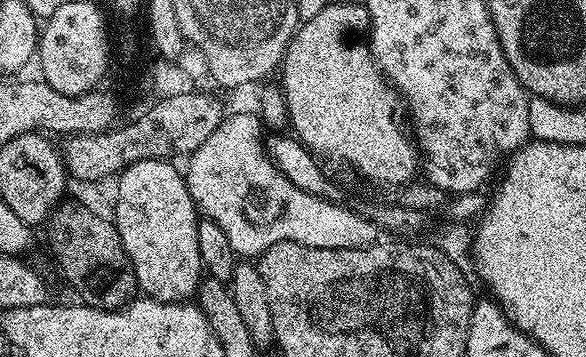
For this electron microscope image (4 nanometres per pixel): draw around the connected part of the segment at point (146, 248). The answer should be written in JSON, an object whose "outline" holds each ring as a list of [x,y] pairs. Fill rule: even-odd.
{"outline":[[[171,160],[139,161],[119,174],[116,185],[116,217],[114,224],[122,239],[122,247],[136,272],[136,283],[141,294],[155,301],[182,301],[197,292],[202,280],[202,266],[198,255],[198,210],[192,201],[183,172],[175,169]]]}

